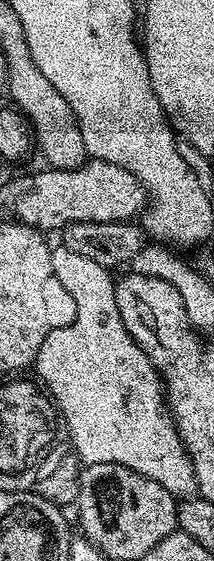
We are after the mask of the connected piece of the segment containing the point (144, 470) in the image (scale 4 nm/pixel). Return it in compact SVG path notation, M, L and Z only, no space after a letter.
M63 243L58 244L51 252L51 267L57 274L60 274L61 281L68 285L68 289L72 290L73 297L77 298L77 303L81 308L81 317L77 318L77 325L73 329L61 329L61 332L53 333L52 337L43 339L43 347L39 347L39 355L35 362L36 376L40 378L46 389L49 390L56 406L61 411L64 428L69 430L69 441L77 448L78 458L85 465L94 465L95 463L119 463L123 467L133 469L139 475L145 475L147 479L155 479L155 483L159 483L163 487L167 487L167 491L171 491L174 497L178 499L188 498L190 495L197 493L197 480L195 479L195 471L193 464L189 458L189 452L185 449L185 442L182 441L177 424L173 422L173 415L169 412L166 394L163 392L163 382L161 375L156 367L149 361L144 349L135 343L135 339L130 333L125 332L125 324L119 315L119 307L115 303L115 291L113 290L115 281L110 270L99 267L99 263L91 263L91 259L86 259L84 255L75 255L75 251L71 251Z

